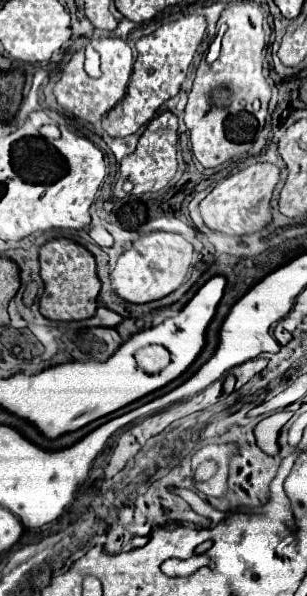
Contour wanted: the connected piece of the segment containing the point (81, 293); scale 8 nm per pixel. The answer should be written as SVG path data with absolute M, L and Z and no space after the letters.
M52 239L40 249L40 275L44 281L44 295L40 299L40 313L52 321L82 321L94 317L98 309L100 279L92 253L70 241Z

